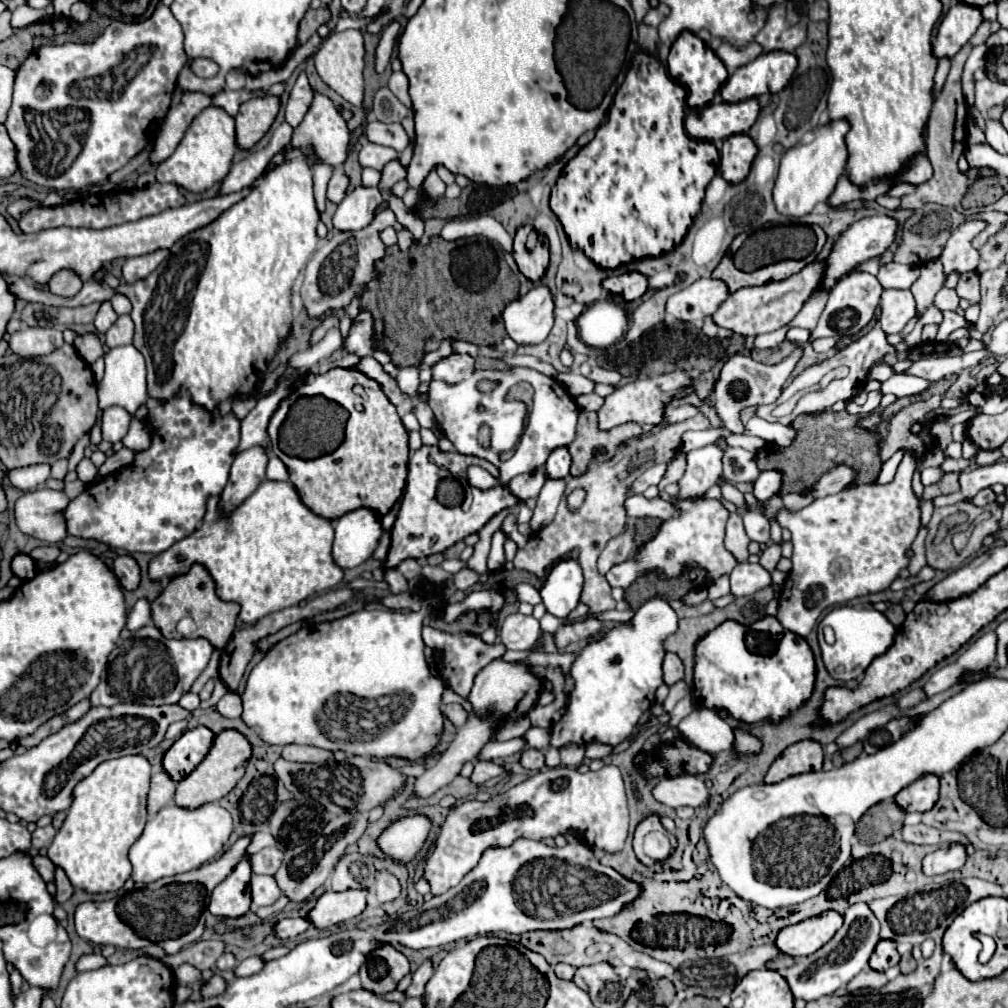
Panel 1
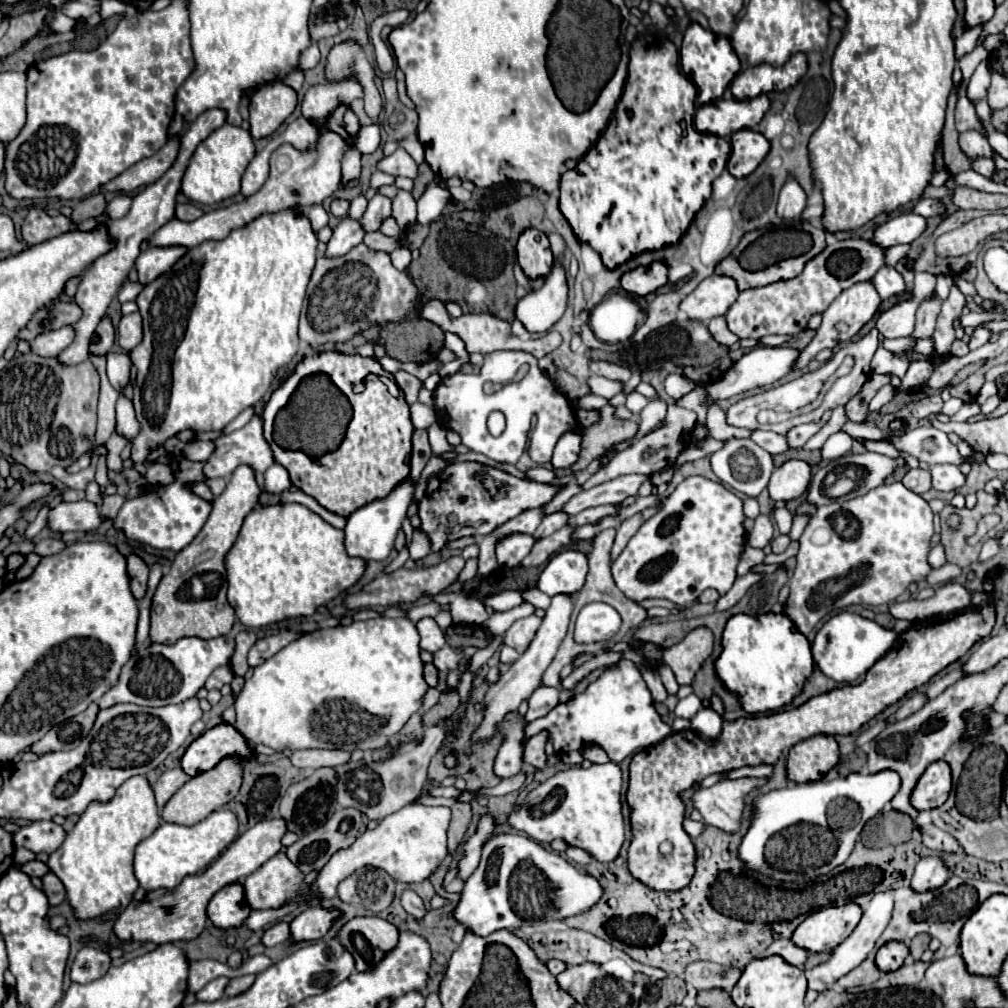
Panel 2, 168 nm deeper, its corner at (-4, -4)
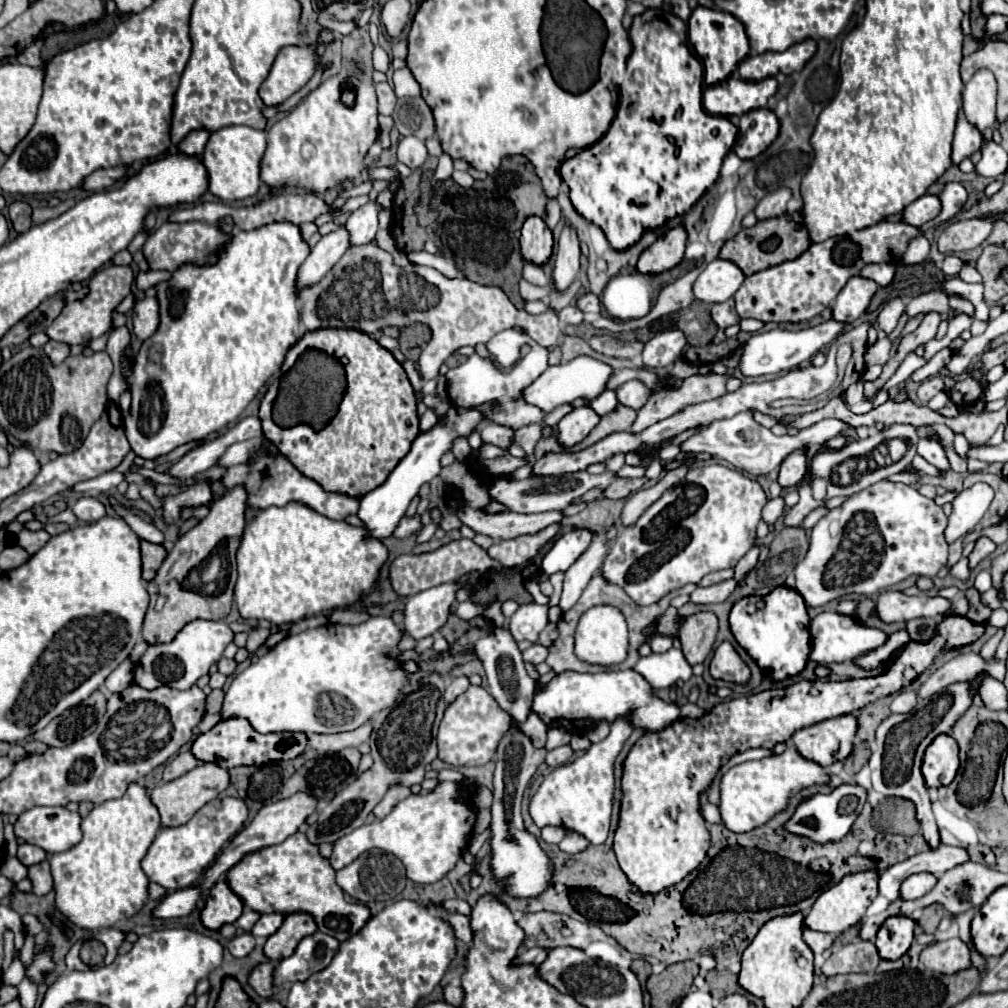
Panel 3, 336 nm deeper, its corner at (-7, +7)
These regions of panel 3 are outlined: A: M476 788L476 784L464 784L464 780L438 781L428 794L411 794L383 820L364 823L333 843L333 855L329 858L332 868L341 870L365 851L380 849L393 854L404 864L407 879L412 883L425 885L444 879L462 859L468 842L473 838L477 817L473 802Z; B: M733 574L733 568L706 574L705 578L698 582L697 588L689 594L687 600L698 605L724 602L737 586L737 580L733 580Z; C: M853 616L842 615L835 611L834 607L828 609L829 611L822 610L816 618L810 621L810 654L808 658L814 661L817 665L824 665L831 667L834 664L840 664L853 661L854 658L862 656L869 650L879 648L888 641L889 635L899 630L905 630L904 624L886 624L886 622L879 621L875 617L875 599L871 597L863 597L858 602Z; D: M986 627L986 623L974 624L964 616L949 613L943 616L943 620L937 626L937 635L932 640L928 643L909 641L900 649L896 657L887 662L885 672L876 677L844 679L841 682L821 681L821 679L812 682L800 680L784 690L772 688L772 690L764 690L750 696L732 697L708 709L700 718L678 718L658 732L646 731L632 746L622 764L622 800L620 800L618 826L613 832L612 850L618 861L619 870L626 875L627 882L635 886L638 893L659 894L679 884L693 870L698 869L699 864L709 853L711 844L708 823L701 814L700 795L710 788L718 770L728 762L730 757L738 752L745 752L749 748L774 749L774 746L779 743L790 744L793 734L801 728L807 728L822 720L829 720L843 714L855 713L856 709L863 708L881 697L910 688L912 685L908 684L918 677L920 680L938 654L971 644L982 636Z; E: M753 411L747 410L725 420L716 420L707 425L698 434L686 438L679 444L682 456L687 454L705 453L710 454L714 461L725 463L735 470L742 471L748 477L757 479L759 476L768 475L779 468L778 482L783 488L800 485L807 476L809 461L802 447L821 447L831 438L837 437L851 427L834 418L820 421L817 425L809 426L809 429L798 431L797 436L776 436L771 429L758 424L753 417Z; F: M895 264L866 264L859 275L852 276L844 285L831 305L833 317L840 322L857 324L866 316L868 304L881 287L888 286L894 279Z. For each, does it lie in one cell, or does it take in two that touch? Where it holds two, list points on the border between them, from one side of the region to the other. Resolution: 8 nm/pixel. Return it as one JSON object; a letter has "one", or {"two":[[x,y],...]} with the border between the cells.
{"A":"one","B":{"two":[[732,579],[728,578],[707,586],[698,585]]},"C":{"two":[[852,616],[855,616],[869,627],[876,627],[889,634]]},"D":"one","E":{"two":[[801,450],[799,448],[792,451],[781,462],[779,467]]},"F":{"two":[[859,275],[872,279],[880,287]]}}

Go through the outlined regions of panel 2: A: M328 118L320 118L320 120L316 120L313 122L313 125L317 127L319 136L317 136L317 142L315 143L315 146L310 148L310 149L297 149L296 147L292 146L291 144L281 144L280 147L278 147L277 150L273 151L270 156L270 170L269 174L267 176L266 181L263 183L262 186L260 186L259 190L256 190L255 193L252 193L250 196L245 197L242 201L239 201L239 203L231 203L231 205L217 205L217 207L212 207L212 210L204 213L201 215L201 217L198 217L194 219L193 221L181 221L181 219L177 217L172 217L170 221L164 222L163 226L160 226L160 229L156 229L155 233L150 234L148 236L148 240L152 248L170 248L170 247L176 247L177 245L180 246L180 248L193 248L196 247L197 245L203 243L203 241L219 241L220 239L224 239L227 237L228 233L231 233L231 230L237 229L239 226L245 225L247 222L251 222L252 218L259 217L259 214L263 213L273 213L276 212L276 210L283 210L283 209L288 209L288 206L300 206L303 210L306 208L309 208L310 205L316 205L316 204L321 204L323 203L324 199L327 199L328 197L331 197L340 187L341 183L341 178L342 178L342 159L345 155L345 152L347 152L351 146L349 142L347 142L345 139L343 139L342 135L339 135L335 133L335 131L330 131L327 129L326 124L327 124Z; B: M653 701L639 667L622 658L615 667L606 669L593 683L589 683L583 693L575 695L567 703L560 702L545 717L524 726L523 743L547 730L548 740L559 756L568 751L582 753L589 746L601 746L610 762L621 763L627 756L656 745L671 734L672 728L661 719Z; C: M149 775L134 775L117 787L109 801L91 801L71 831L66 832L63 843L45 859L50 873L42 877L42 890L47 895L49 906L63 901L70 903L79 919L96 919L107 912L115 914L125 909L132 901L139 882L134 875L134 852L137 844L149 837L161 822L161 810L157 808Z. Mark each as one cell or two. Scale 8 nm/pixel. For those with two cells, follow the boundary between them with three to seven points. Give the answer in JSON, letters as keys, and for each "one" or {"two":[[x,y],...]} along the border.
{"A":"one","B":"one","C":{"two":[[50,872],[62,883],[66,900]]}}

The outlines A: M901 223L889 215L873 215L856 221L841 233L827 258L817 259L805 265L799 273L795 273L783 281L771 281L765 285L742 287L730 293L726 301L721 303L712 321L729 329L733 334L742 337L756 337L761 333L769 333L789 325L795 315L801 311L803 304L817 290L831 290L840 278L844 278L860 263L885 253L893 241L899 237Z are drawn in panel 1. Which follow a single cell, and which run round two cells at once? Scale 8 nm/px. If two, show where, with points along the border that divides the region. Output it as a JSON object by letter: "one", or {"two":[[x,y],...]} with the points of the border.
{"A":{"two":[[826,258],[826,268],[819,286],[821,288]]}}

